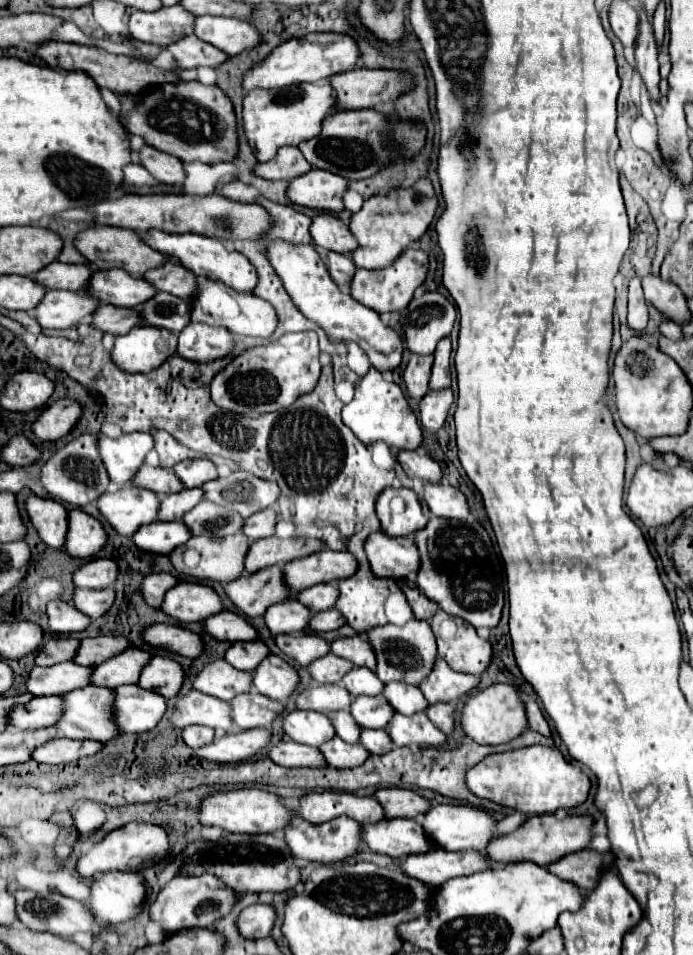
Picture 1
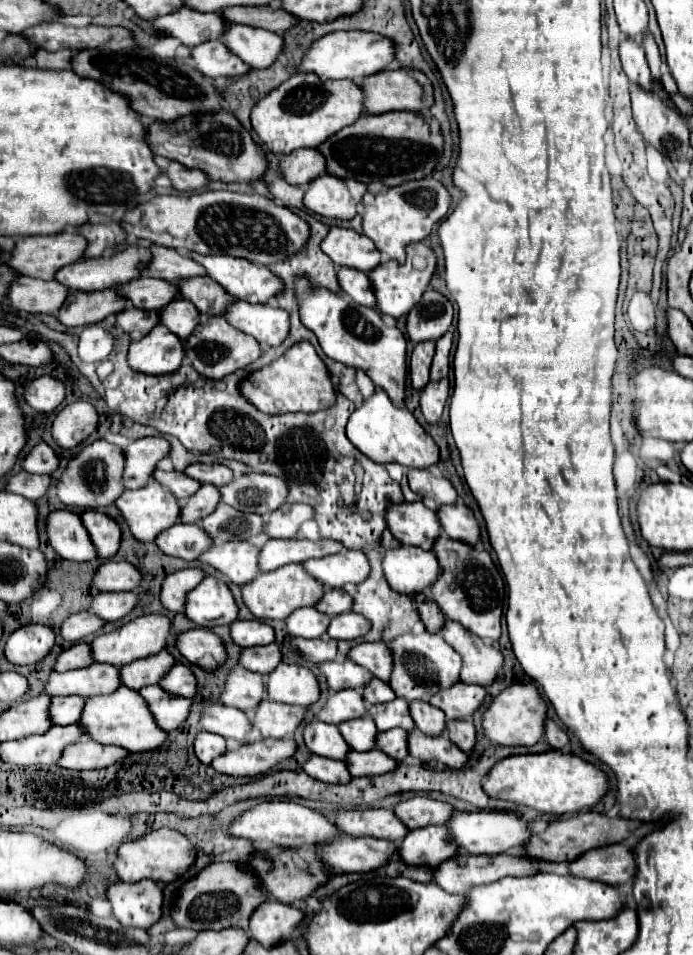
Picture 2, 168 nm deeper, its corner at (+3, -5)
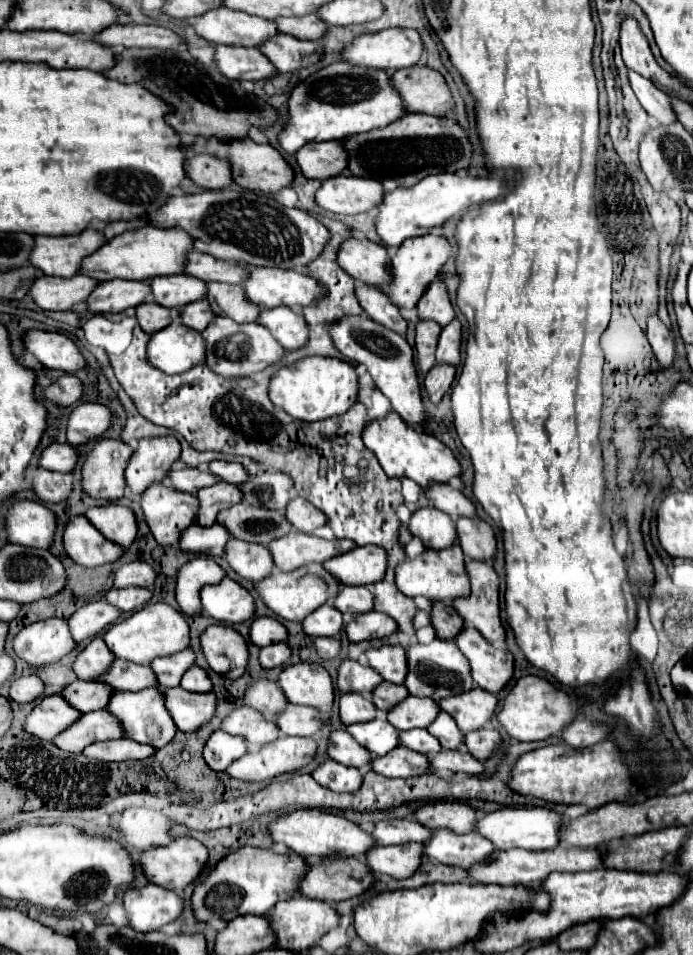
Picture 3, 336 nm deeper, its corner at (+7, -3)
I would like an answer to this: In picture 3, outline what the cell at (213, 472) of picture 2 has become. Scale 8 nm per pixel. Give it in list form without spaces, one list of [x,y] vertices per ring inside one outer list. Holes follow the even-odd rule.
[[[210,461],[208,465],[208,471],[216,477],[220,477],[222,481],[226,483],[234,483],[234,485],[240,485],[242,481],[248,479],[244,467],[240,463],[230,463],[230,461]]]

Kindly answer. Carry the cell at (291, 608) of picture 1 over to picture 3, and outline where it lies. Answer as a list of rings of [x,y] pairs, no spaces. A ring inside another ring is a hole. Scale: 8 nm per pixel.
[[[322,605],[302,621],[302,629],[310,637],[332,637],[342,629],[342,613],[332,605]]]

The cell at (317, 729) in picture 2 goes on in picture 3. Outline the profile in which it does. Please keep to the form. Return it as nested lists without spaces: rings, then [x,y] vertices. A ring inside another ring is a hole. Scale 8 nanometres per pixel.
[[[338,729],[330,733],[330,741],[328,741],[328,757],[342,763],[342,765],[350,765],[350,767],[366,767],[370,763],[370,751],[362,749],[362,745],[358,745],[354,741],[354,737],[350,737],[350,733]]]

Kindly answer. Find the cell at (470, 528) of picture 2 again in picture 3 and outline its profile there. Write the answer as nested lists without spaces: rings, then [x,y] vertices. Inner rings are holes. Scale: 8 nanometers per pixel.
[[[460,517],[456,521],[456,533],[466,557],[474,557],[480,561],[490,561],[494,557],[496,537],[494,537],[492,527],[486,521],[478,517],[474,519]]]

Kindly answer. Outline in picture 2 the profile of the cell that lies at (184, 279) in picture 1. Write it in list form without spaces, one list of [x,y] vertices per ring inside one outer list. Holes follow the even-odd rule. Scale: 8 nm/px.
[[[190,277],[178,281],[178,287],[182,291],[182,297],[192,301],[200,313],[216,317],[226,315],[226,307],[236,301],[234,297],[226,295],[226,289],[222,289],[220,283],[214,283],[210,277]]]

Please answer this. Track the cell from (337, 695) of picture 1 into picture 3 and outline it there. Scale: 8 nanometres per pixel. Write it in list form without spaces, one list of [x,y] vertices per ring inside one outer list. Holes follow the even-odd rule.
[[[350,691],[340,697],[340,721],[344,725],[370,721],[376,717],[376,707],[370,699],[366,699],[362,693]]]

